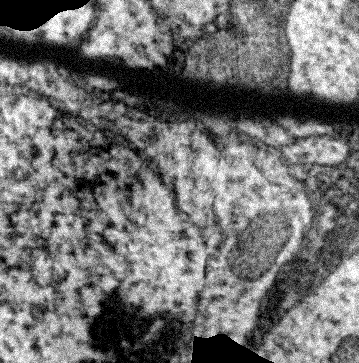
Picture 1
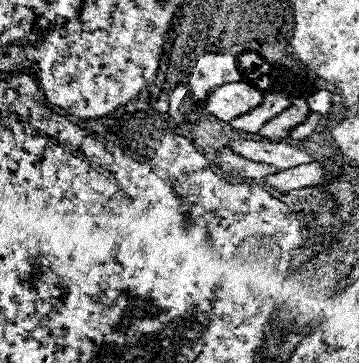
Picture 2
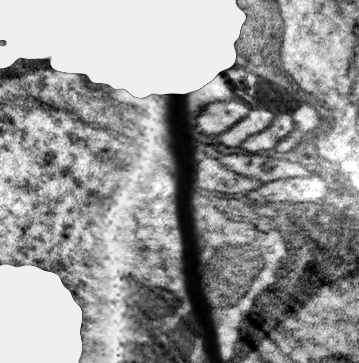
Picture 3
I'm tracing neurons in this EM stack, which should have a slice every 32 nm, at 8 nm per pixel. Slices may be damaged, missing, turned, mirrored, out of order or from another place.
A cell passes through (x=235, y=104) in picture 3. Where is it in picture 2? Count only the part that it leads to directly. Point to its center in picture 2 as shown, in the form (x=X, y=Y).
(x=234, y=100)

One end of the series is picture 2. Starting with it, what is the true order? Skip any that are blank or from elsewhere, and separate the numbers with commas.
2, 1, 3

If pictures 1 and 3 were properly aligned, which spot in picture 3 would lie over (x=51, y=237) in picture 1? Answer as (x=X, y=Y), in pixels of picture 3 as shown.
(x=63, y=250)

